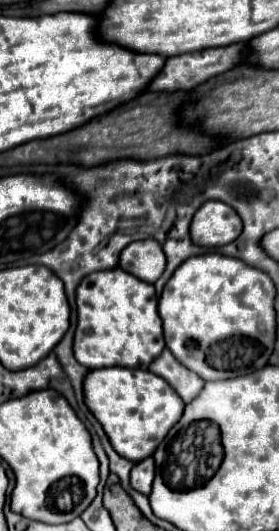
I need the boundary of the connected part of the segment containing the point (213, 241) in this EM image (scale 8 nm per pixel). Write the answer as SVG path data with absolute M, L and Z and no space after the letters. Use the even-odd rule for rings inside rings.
M209 200L193 216L191 240L199 246L217 248L233 242L241 234L241 218L227 204Z

